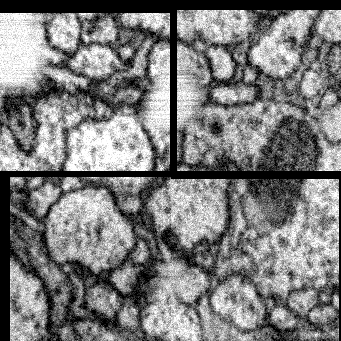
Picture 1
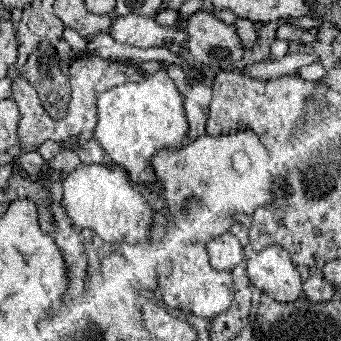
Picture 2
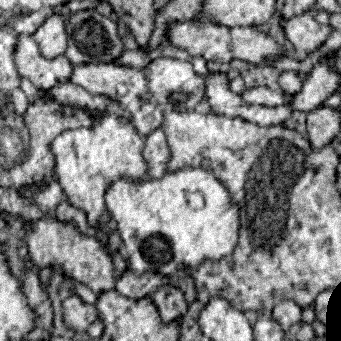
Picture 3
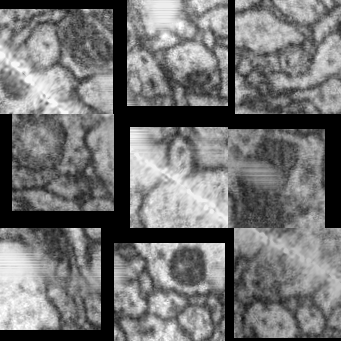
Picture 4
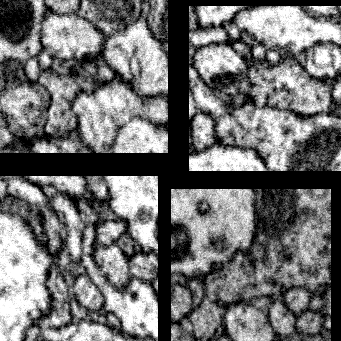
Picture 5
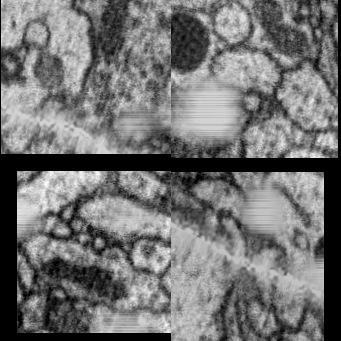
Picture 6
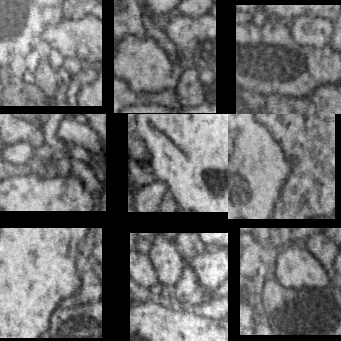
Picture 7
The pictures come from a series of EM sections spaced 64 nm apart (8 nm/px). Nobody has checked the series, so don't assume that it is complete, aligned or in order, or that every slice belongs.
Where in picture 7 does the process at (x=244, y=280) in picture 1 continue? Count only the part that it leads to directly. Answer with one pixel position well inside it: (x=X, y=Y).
(x=297, y=268)

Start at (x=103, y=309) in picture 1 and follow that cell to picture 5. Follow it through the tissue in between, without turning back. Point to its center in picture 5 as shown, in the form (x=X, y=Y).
(x=88, y=294)

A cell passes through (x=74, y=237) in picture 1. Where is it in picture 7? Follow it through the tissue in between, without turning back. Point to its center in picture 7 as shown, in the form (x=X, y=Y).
(x=168, y=261)

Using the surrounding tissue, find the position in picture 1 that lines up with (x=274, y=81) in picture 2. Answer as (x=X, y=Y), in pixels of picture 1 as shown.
(x=250, y=105)

